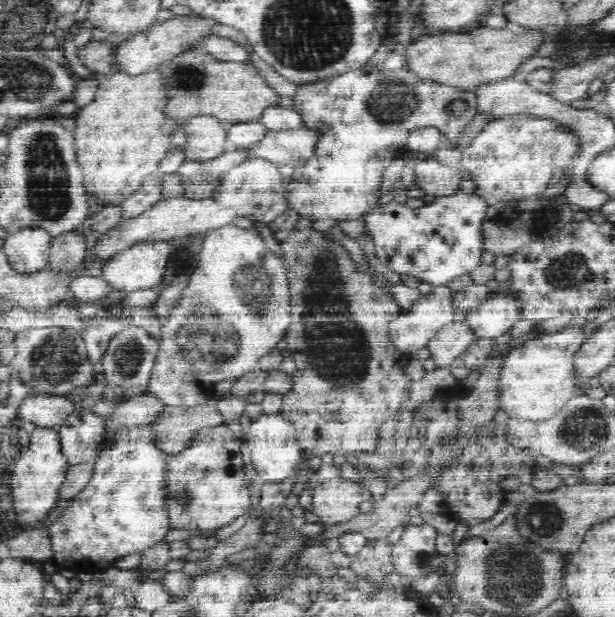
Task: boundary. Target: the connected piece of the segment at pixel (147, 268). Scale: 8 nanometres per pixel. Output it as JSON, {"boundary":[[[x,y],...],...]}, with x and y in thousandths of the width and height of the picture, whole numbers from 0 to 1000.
{"boundary":[[[276,389],[229,392],[167,429],[166,447],[189,470],[205,475],[259,464],[270,446],[280,407]]]}

